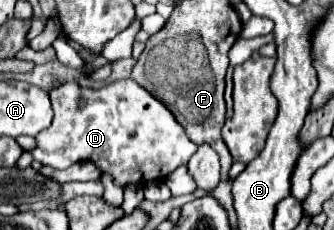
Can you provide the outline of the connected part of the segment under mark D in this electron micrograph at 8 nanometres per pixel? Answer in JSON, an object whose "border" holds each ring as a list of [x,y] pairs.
{"border":[[[118,80],[114,84],[102,86],[98,90],[92,88],[82,88],[78,82],[66,82],[50,92],[52,98],[52,108],[54,108],[54,120],[50,128],[42,130],[38,134],[38,146],[32,152],[34,160],[56,168],[64,170],[72,166],[74,162],[94,162],[102,174],[112,174],[114,180],[124,188],[126,184],[146,184],[150,180],[164,180],[172,170],[176,170],[182,164],[188,164],[190,156],[198,148],[184,132],[182,124],[170,114],[162,102],[158,102],[154,96],[150,96],[148,90],[138,86],[134,80]]]}

